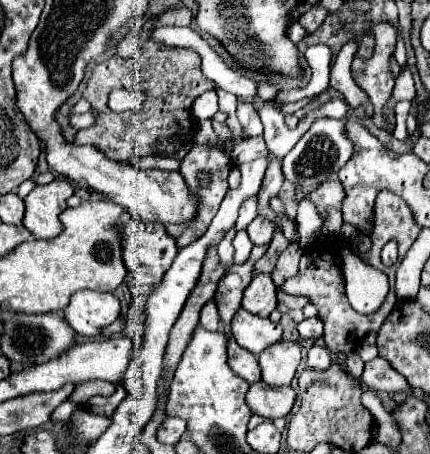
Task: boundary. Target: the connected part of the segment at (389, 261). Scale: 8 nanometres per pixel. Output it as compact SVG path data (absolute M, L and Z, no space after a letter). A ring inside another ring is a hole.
M390 240L390 242L386 242L386 246L382 248L382 262L384 262L386 266L392 266L392 264L396 262L396 258L398 258L398 242L396 242L396 240Z

